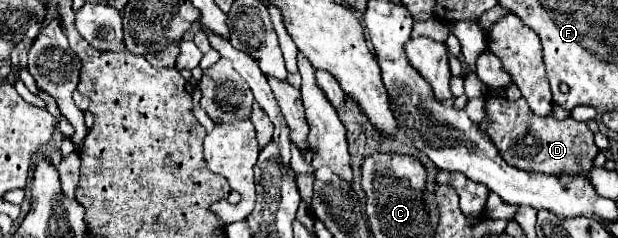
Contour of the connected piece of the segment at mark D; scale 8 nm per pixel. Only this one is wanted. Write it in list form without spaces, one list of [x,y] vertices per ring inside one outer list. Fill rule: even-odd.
[[[487,94],[485,96],[485,114],[487,124],[479,124],[491,140],[497,144],[499,152],[505,152],[505,162],[529,172],[549,172],[559,176],[585,176],[589,178],[589,172],[593,170],[593,160],[599,154],[599,148],[595,148],[593,132],[585,122],[577,122],[571,116],[565,120],[555,120],[551,116],[541,118],[531,112],[525,98],[519,98],[515,102]]]

